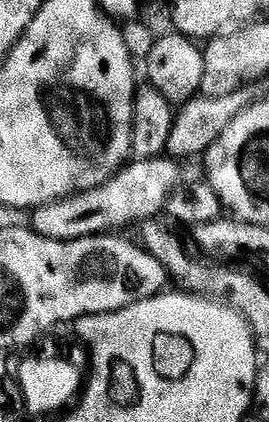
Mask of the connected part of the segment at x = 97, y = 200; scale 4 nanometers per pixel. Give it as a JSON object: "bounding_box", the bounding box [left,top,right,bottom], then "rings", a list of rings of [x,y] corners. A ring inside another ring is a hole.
{"bounding_box":[30,156,182,242],"rings":[[[167,156],[129,161],[124,169],[98,188],[37,206],[30,214],[30,228],[43,238],[69,242],[75,238],[90,238],[94,234],[120,232],[131,222],[143,224],[165,213],[169,196],[182,182],[180,166],[179,161]]]}

